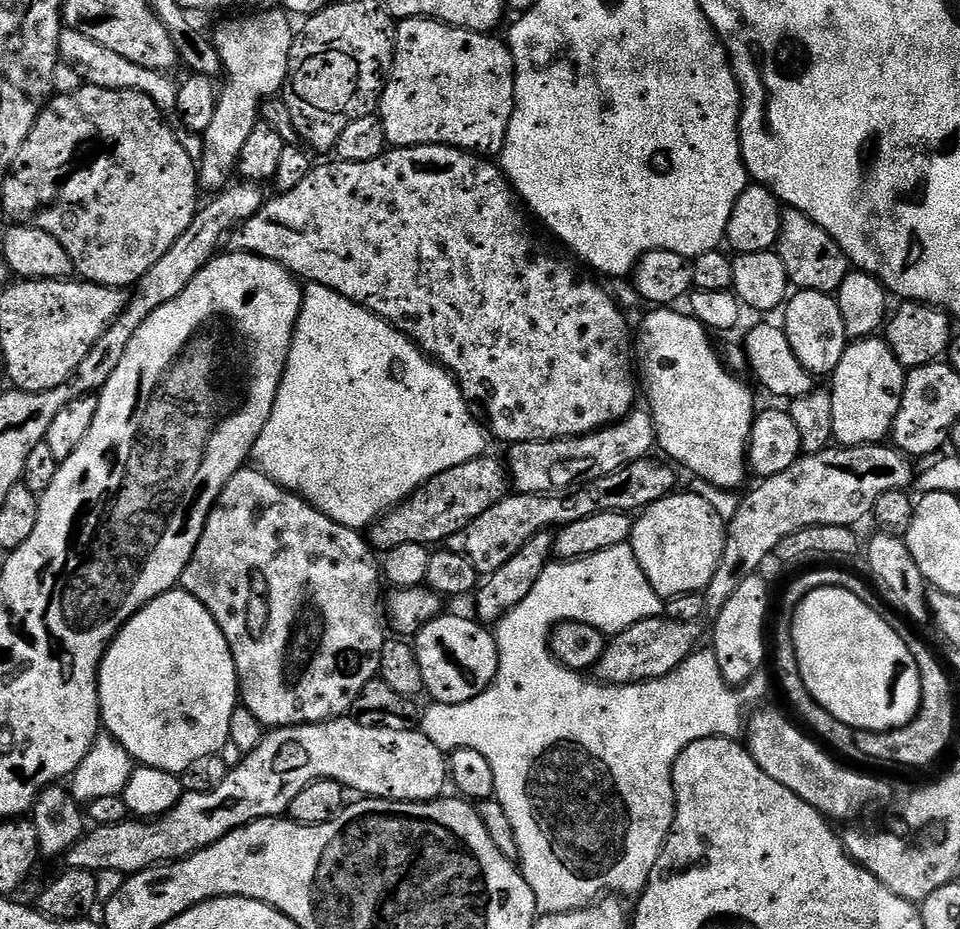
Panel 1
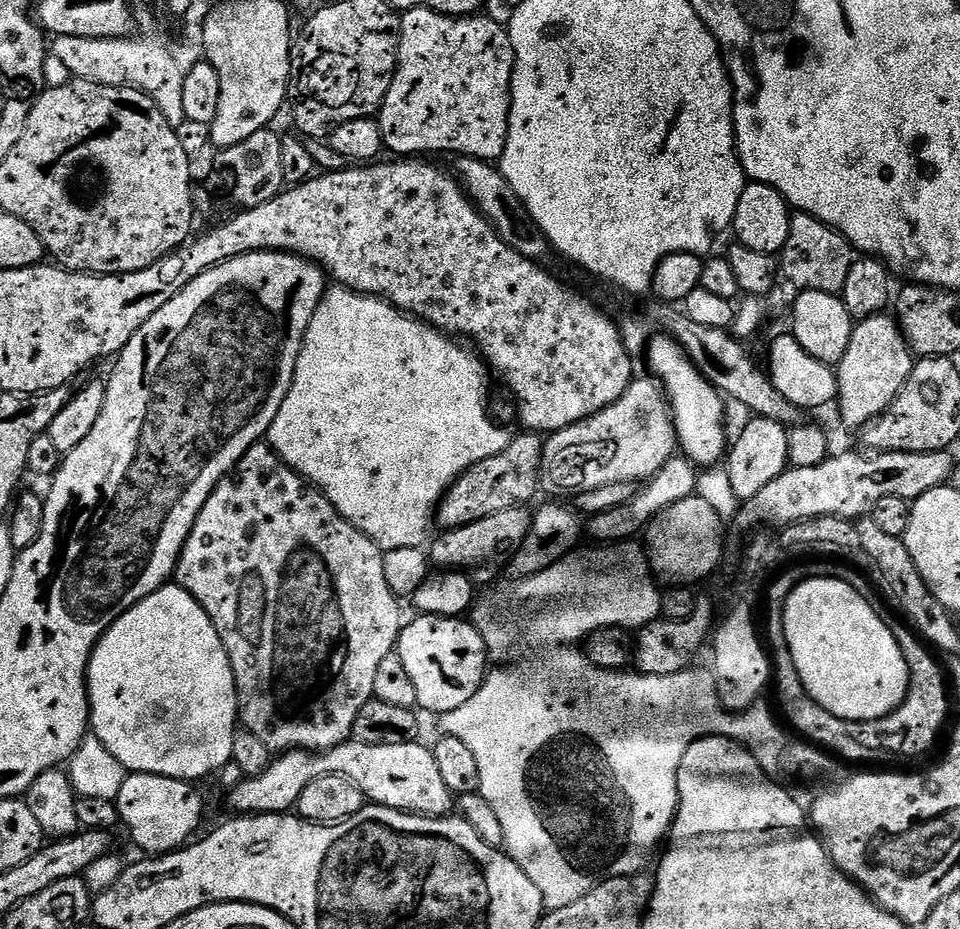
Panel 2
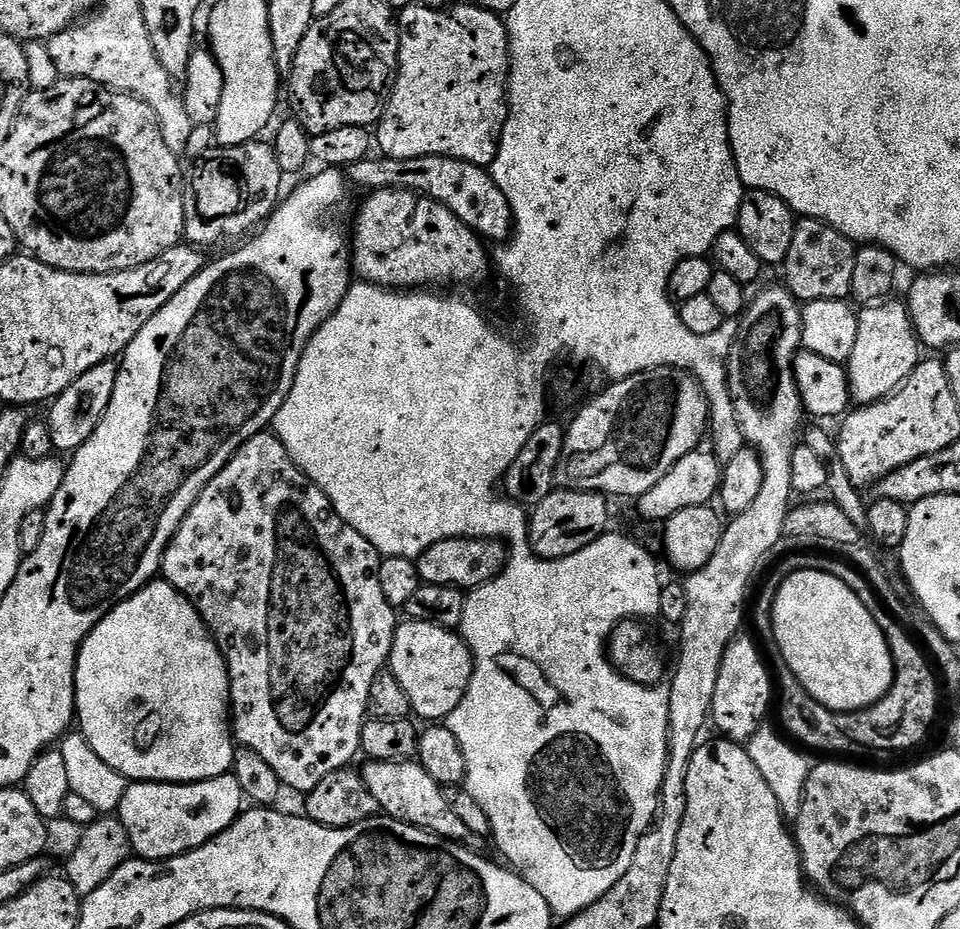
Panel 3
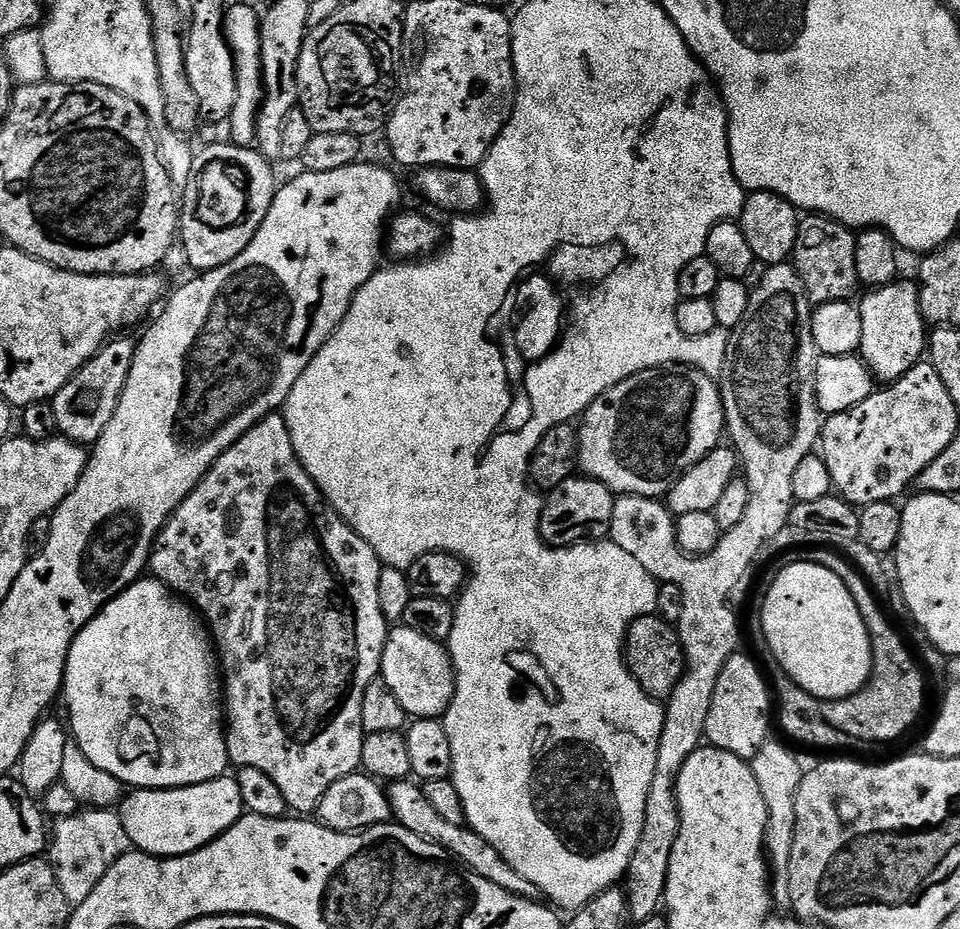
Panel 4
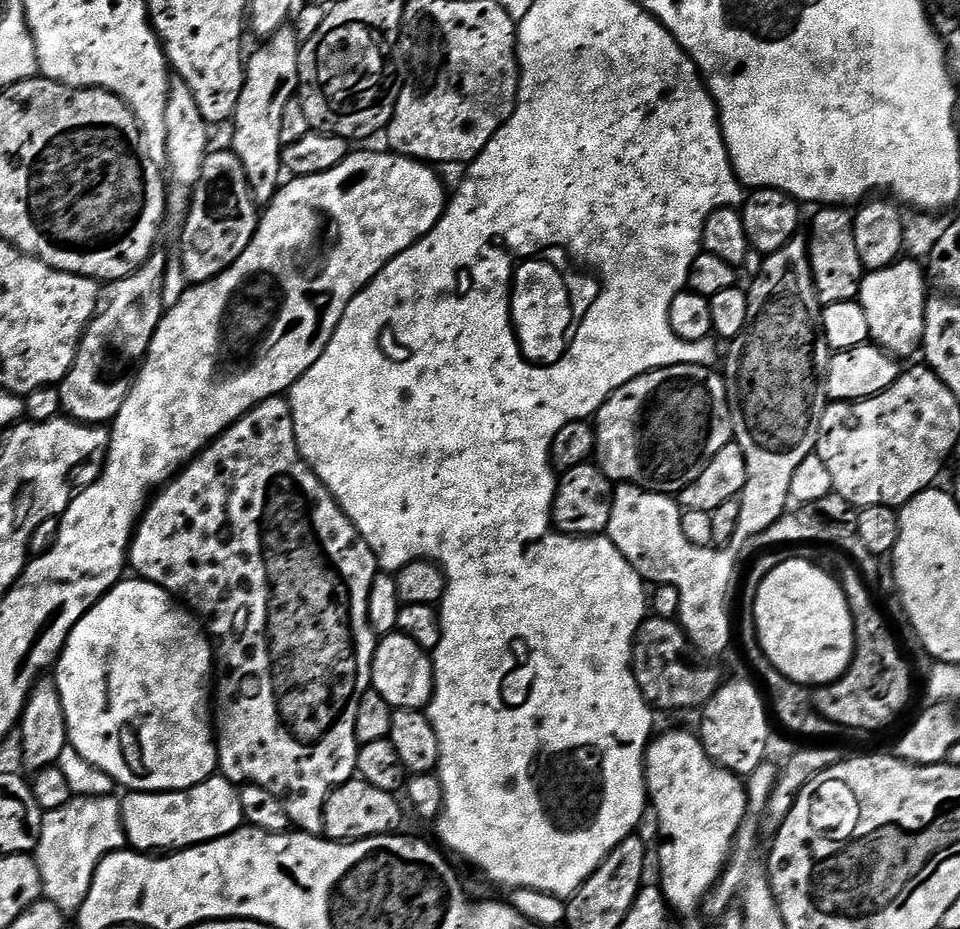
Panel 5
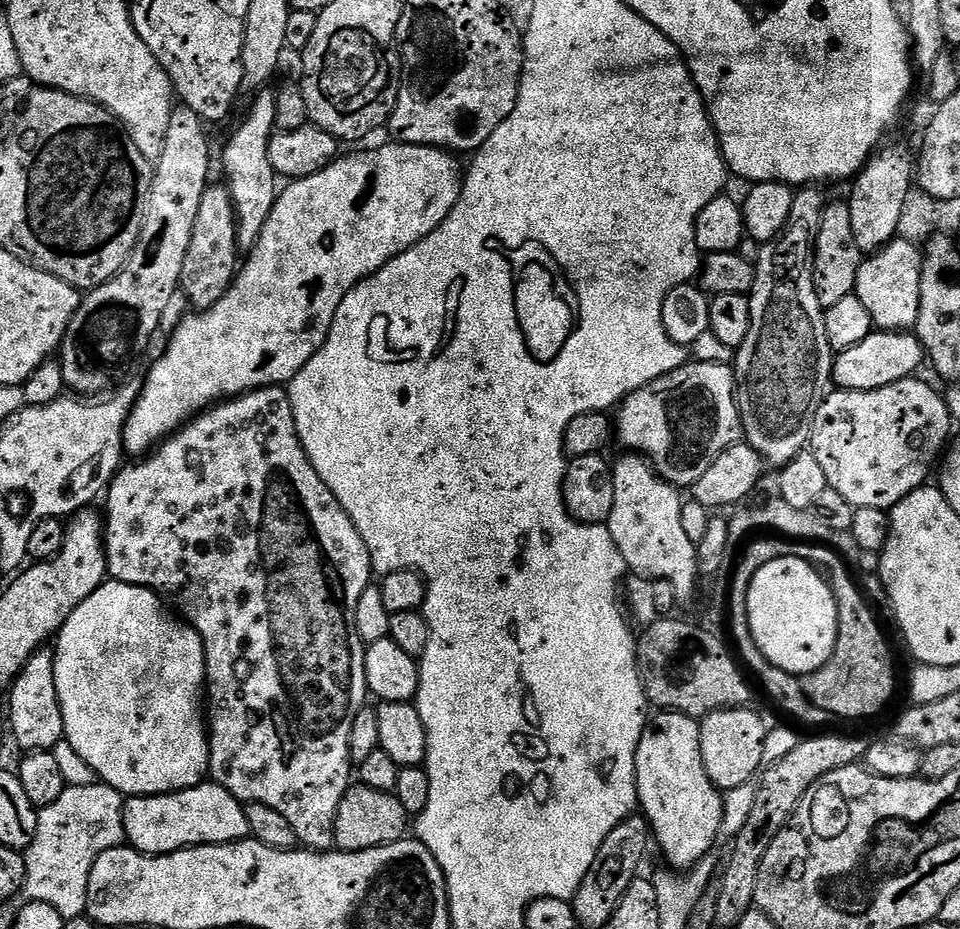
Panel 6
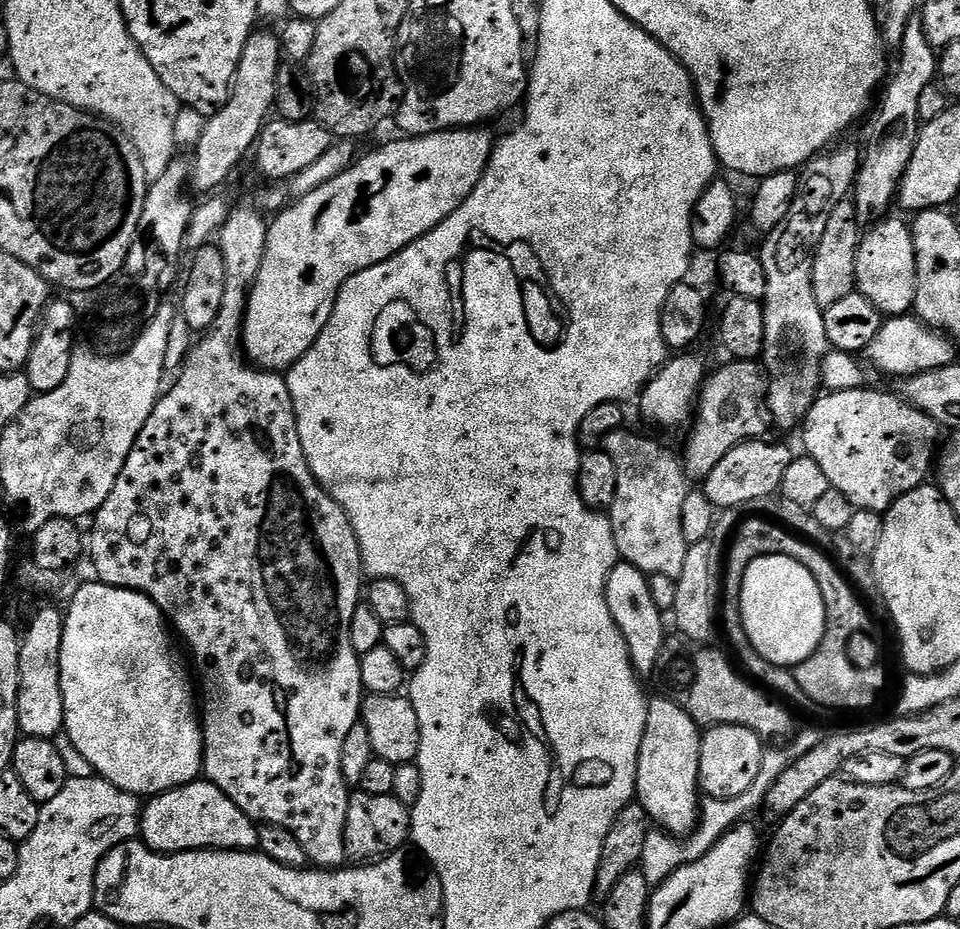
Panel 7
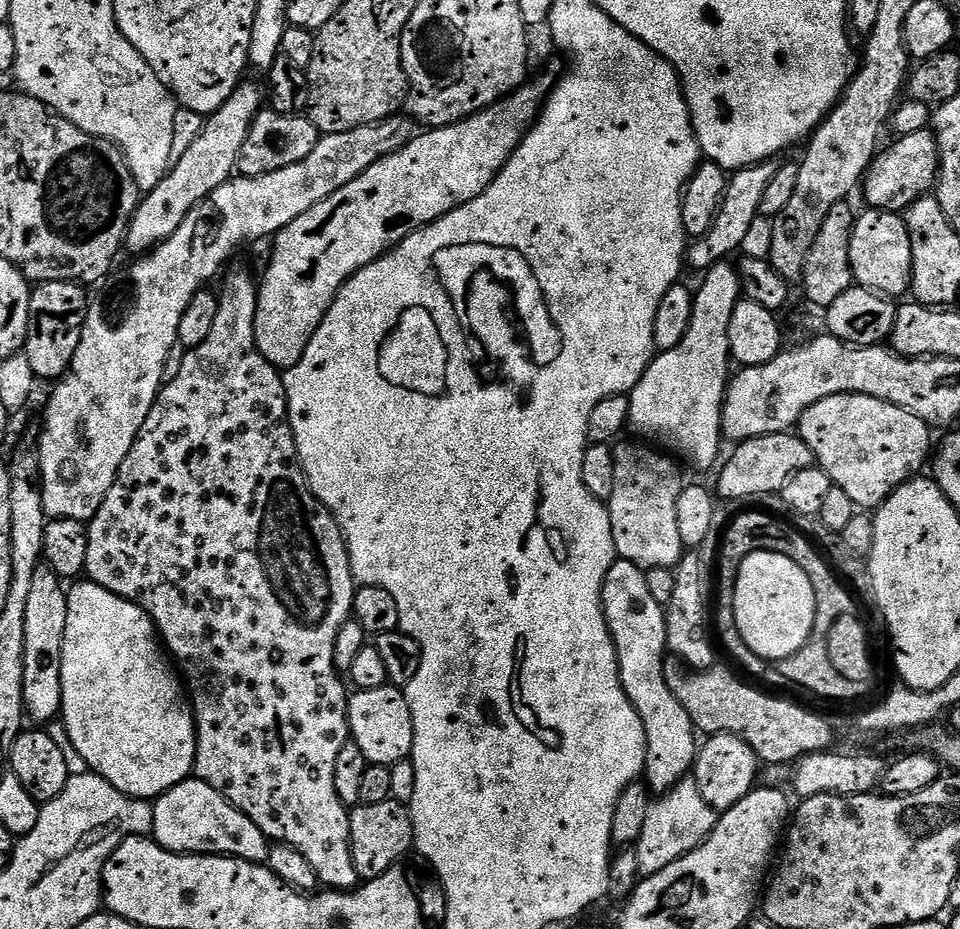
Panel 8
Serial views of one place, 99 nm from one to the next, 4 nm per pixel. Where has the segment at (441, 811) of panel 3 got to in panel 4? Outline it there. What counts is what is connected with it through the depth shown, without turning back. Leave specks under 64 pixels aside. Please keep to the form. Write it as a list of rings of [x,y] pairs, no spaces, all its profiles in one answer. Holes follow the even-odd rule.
[[[411,779],[394,780],[387,785],[386,791],[395,823],[418,834],[423,840],[432,840],[438,846],[442,846],[464,867],[486,878],[486,882],[494,882],[494,886],[502,886],[502,890],[510,890],[510,894],[527,900],[541,899],[542,894],[538,886],[534,886],[534,882],[529,882],[527,878],[522,878],[522,874],[518,874],[518,870],[514,870],[514,866],[510,866],[510,862],[506,862],[506,858],[502,858],[502,854],[498,854],[498,850],[494,850],[494,846],[490,846],[486,838],[482,838],[464,824],[446,822],[446,818],[442,818],[442,814],[438,814],[438,810],[430,806],[430,798],[426,798],[419,783]]]

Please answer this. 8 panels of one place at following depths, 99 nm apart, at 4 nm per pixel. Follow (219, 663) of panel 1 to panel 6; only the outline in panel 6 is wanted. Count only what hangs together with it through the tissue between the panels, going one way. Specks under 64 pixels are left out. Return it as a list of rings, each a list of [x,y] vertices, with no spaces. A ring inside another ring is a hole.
[[[109,579],[101,584],[90,598],[86,598],[70,614],[70,618],[60,629],[55,641],[54,678],[58,686],[58,698],[62,706],[64,719],[64,739],[90,766],[97,777],[111,788],[117,788],[125,797],[162,796],[165,792],[180,792],[184,788],[192,788],[205,779],[208,767],[208,738],[209,729],[206,727],[206,662],[204,661],[204,643],[202,638],[175,611],[168,612],[169,605],[161,597],[148,588],[139,588]]]

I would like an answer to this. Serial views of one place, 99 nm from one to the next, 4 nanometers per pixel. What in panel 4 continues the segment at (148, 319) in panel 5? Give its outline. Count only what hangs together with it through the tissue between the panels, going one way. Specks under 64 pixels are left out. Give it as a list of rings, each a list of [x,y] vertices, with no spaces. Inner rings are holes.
[[[120,338],[109,339],[107,344],[101,345],[95,354],[74,373],[70,378],[70,382],[66,382],[66,386],[62,386],[62,390],[58,390],[58,394],[52,397],[50,403],[56,419],[56,431],[63,439],[72,440],[75,444],[81,446],[91,446],[106,430],[110,418],[114,418],[114,410],[118,410],[118,402],[124,393],[126,378],[130,374],[130,366],[134,362],[137,346],[135,339],[116,339]]]

